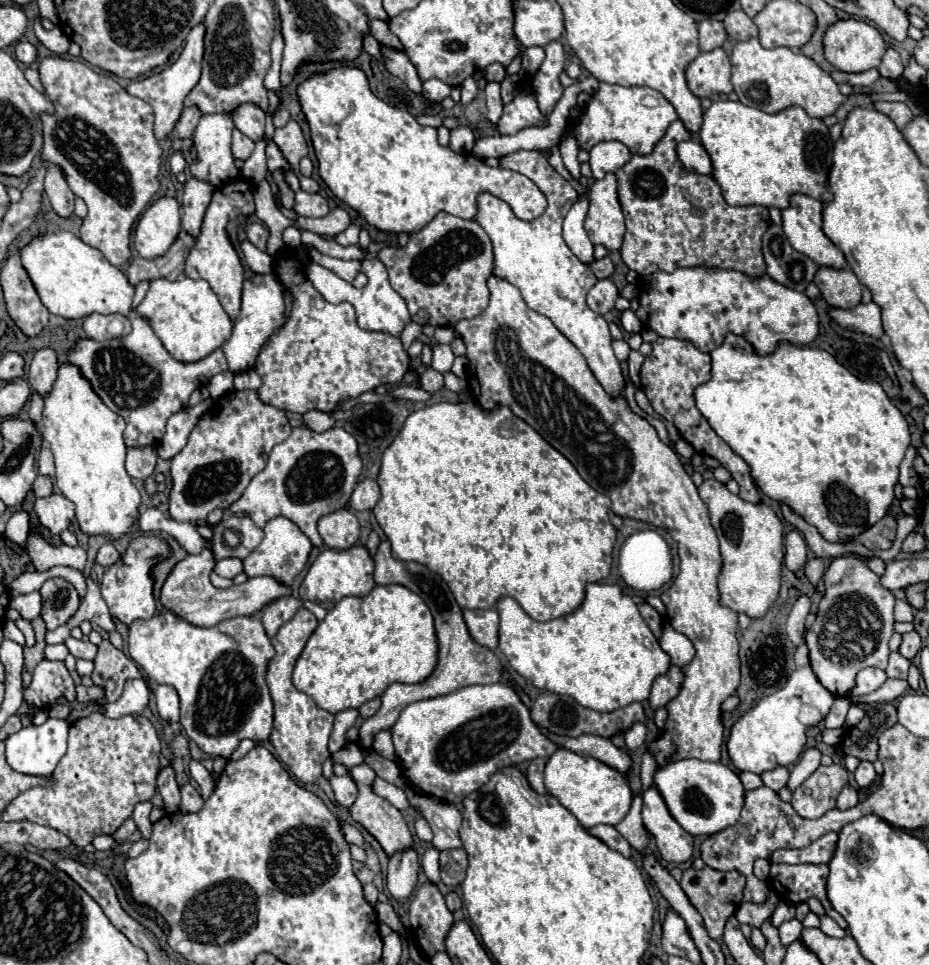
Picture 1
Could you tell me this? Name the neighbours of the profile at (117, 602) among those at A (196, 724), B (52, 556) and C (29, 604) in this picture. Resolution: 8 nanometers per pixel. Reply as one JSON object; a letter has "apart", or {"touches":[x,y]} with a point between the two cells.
{"A":{"touches":[143,619]},"B":"apart","C":"apart"}

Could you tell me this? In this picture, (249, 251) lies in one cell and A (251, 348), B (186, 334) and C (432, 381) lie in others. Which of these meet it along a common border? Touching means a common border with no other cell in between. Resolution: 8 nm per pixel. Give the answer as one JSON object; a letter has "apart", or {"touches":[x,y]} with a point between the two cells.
{"A":{"touches":[264,273]},"B":"apart","C":"apart"}

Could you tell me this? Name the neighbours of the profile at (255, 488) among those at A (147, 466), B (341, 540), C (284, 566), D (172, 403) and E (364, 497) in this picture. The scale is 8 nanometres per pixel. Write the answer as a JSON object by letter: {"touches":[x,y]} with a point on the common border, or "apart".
{"A":"apart","B":{"touches":[319,520]},"C":{"touches":[293,523]},"D":"apart","E":{"touches":[353,489]}}

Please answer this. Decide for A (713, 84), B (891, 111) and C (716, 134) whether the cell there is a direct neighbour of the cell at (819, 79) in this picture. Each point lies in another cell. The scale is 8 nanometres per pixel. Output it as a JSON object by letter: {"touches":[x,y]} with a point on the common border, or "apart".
{"A":{"touches":[730,71]},"B":"apart","C":{"touches":[780,109]}}

